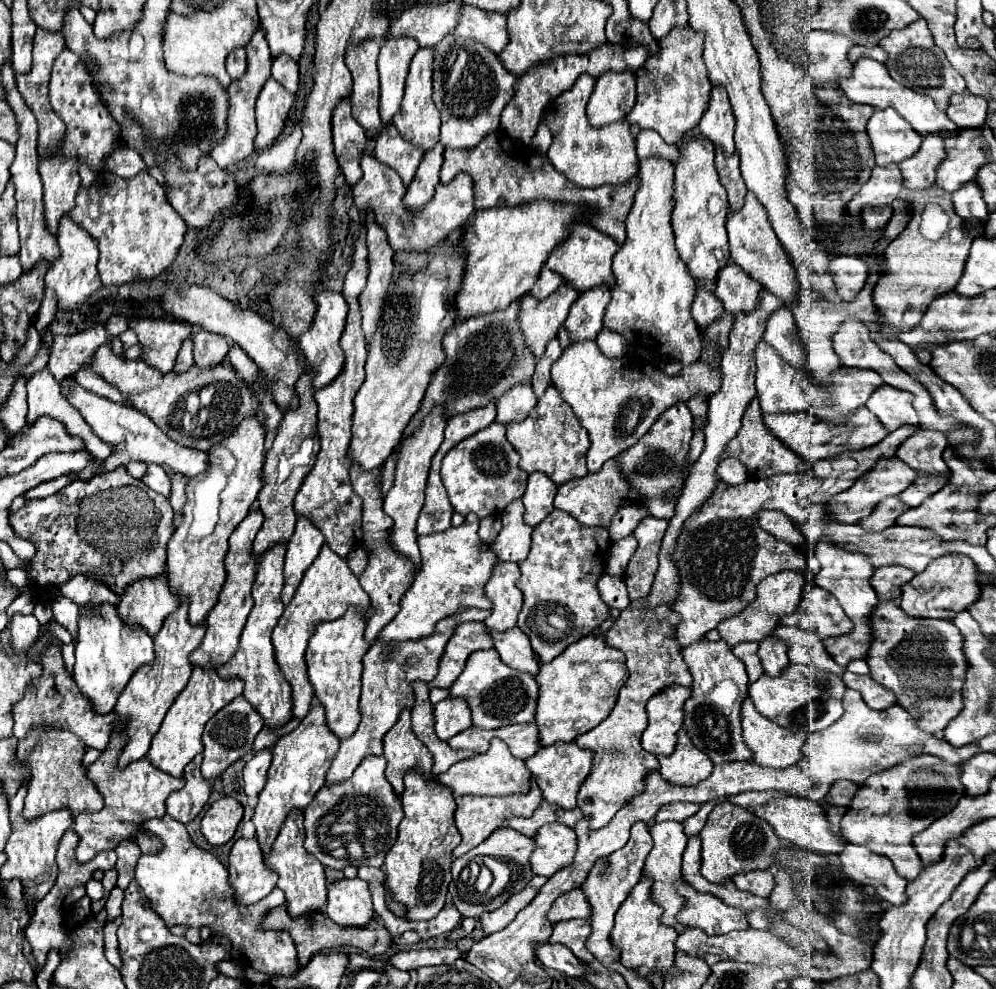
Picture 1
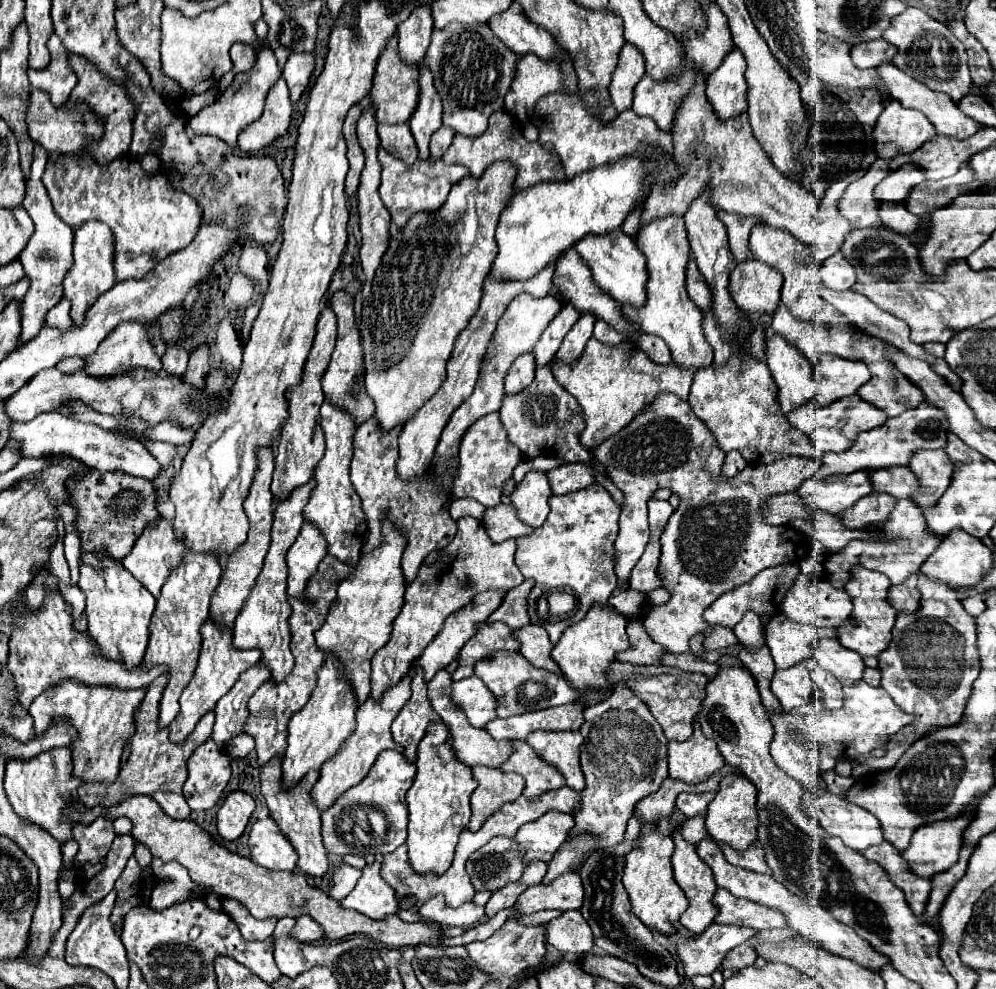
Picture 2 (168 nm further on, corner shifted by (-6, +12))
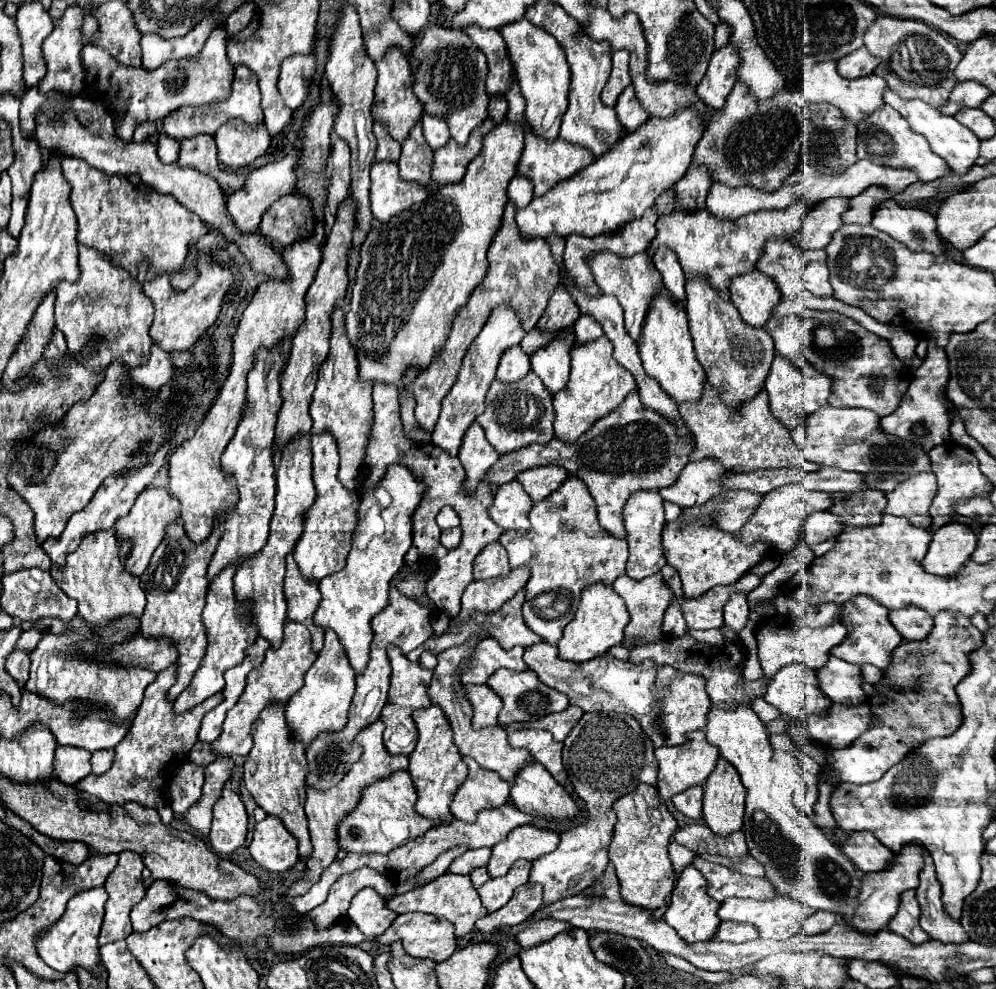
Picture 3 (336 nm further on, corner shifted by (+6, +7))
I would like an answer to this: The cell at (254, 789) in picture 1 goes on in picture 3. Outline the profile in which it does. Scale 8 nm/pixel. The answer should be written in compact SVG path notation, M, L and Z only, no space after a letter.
M288 621L284 625L284 641L280 643L278 649L268 649L262 665L258 669L252 669L246 679L246 689L240 695L238 703L226 713L226 721L222 725L222 733L216 741L210 743L212 753L216 755L240 755L246 757L250 747L252 747L252 723L258 719L258 713L270 705L270 701L288 701L302 685L304 685L304 673L312 667L316 655L310 649L310 639L308 631L302 623L292 623Z

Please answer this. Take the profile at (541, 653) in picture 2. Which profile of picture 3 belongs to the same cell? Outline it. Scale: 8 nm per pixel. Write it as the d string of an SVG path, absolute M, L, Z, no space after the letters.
M538 643L526 649L524 661L540 681L560 693L568 695L570 705L582 711L618 711L634 717L642 731L652 739L654 747L682 745L690 731L704 729L708 723L710 697L704 689L704 677L680 673L670 665L656 665L652 661L632 663L610 657L604 653L586 663L564 661L558 657L558 649L548 643Z

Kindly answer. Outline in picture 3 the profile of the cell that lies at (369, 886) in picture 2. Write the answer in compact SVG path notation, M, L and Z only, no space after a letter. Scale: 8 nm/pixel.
M368 887L356 893L348 909L348 917L366 935L366 939L374 941L392 925L398 913L388 909L384 899L374 889Z

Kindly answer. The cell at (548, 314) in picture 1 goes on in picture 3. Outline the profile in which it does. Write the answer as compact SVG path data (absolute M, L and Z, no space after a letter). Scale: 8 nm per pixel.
M506 305L496 307L494 313L490 315L488 323L480 331L480 335L468 347L468 351L466 351L466 355L462 359L462 367L460 367L460 373L458 373L458 379L456 379L454 387L450 389L450 393L442 401L440 419L438 419L436 427L434 427L434 431L432 431L432 443L436 447L444 449L452 457L458 455L464 433L474 423L474 419L486 409L484 397L486 397L486 393L490 389L490 383L496 377L496 367L498 367L498 361L500 361L502 353L508 347L518 345L522 341L522 337L524 337L524 329L520 325L518 315L510 307L506 307Z

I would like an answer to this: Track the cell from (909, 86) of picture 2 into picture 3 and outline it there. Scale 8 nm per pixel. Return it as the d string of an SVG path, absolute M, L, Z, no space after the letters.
M886 89L884 93L884 103L888 103L890 107L894 107L910 125L910 129L914 133L920 133L928 139L930 143L930 149L940 155L942 159L946 159L946 163L956 171L956 173L968 173L968 169L974 167L976 163L976 157L978 157L978 145L980 145L980 139L964 125L960 125L956 121L956 117L946 117L946 115L940 115L938 109L934 109L932 105L920 101L920 99L912 99L912 101L906 101L902 99L898 93L894 93L892 89Z

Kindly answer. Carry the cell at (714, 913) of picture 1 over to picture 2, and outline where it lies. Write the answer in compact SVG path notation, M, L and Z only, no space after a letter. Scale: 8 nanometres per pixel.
M716 888L714 894L714 906L718 908L716 924L732 924L732 926L750 926L756 930L766 928L784 928L786 920L782 912L744 900L728 894L726 888Z

